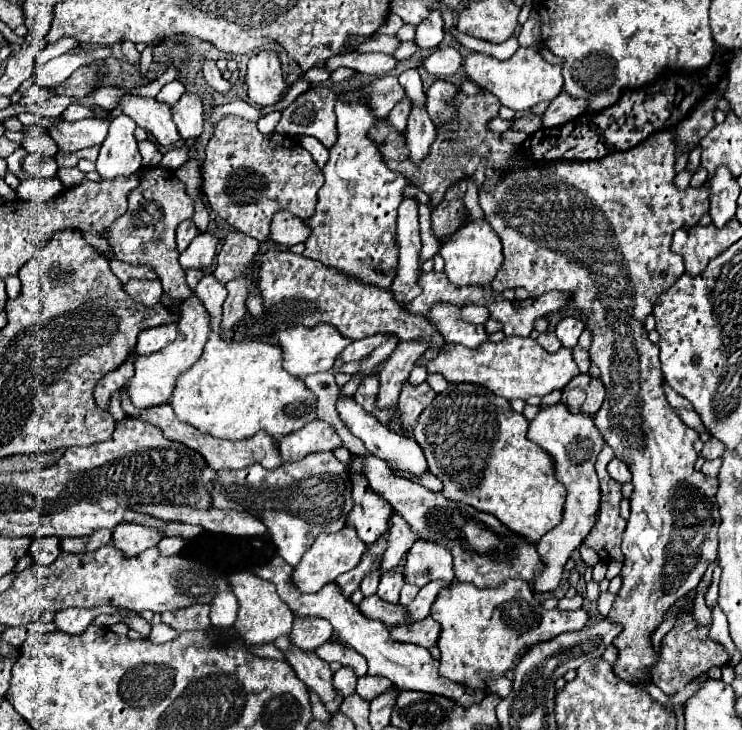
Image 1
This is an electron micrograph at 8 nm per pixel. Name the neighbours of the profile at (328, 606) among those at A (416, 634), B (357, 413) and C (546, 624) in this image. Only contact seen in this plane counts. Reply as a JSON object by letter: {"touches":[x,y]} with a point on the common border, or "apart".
{"A":{"touches":[405,642]},"B":"apart","C":{"touches":[457,681]}}

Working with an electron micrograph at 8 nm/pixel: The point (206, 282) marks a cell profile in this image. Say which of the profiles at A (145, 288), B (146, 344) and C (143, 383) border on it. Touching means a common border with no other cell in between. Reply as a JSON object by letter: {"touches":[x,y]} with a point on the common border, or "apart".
{"A":"apart","B":"apart","C":{"touches":[205,343]}}

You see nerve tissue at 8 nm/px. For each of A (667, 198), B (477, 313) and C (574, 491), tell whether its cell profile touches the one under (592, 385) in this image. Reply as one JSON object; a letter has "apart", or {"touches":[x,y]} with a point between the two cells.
{"A":{"touches":[603,397]},"B":"apart","C":{"touches":[583,412]}}

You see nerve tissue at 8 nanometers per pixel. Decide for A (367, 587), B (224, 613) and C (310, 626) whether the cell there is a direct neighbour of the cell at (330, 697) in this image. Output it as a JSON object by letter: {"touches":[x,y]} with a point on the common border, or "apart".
{"A":"apart","B":"apart","C":{"touches":[305,651]}}

